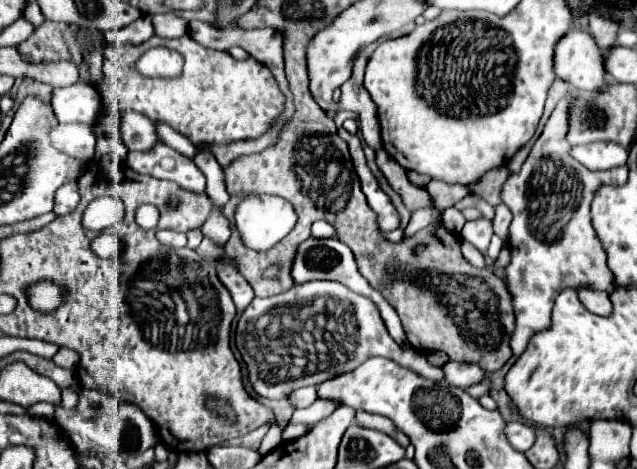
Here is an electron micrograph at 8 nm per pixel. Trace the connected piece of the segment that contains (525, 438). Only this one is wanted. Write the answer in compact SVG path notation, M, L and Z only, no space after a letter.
M509 421L505 425L505 437L513 445L513 449L517 449L517 451L529 449L533 445L533 441L535 441L533 429L527 427L525 423L519 423L519 421Z

